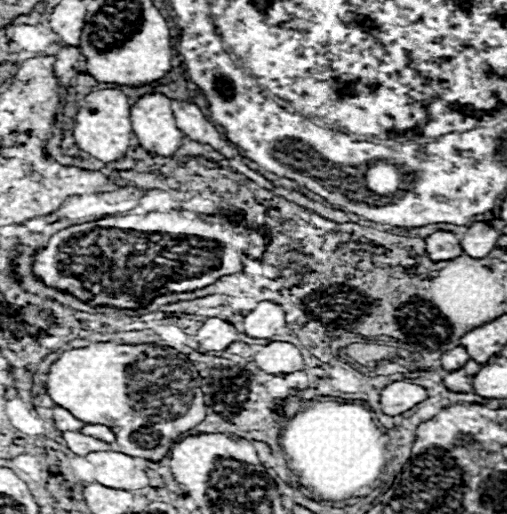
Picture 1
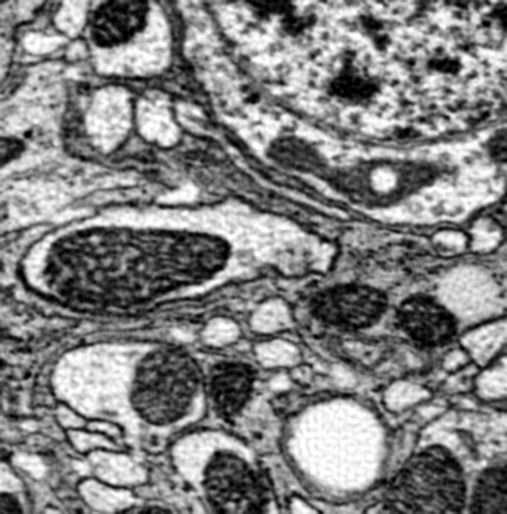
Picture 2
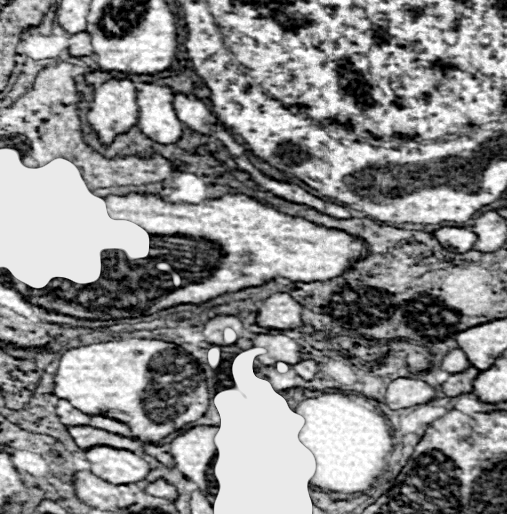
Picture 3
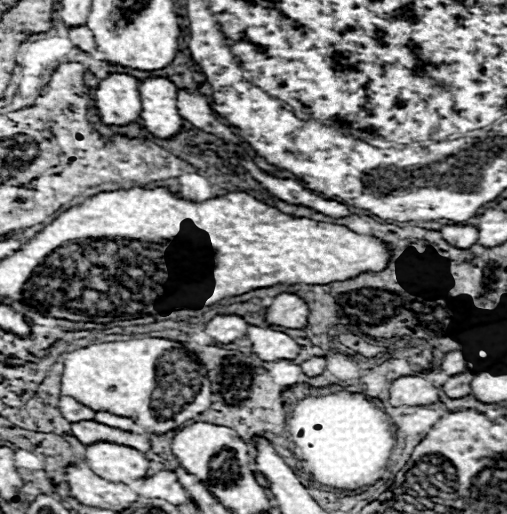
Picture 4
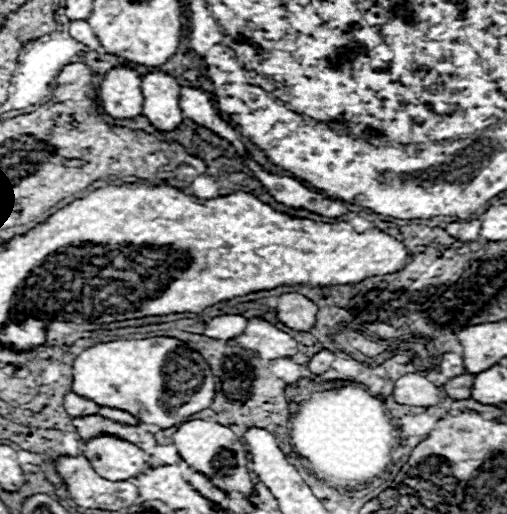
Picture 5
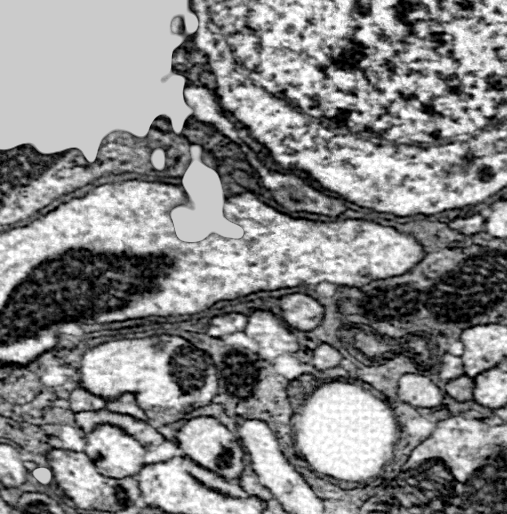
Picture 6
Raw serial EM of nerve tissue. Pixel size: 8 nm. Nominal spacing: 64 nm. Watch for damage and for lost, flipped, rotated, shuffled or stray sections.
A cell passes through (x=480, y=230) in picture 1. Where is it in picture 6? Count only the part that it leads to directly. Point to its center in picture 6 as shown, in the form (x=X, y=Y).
(x=505, y=219)

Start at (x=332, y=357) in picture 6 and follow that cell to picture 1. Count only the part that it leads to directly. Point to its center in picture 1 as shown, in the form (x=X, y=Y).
(x=297, y=380)

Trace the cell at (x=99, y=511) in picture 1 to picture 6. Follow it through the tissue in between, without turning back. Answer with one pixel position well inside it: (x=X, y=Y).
(x=74, y=472)

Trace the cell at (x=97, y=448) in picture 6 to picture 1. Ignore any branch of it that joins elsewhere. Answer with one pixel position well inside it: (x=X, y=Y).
(x=113, y=470)

